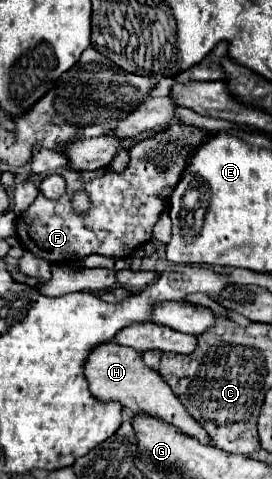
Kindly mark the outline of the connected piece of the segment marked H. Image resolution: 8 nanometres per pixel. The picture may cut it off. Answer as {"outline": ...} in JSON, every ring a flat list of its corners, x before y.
{"outline":[[115,341,101,343,93,347,91,353,87,355,83,365,83,375,89,383,89,391,93,397,101,401,119,401,123,407,129,407,133,413,139,411,155,413,155,417,163,417,163,421,171,421,175,427,183,429,183,433,191,433,193,437,199,437,205,445,211,445,211,441,207,441,207,433,203,433,203,429,199,429,199,425,191,421,187,409,183,409,181,401,175,397,175,393,171,393,171,387,159,377,159,373,143,365,139,351,131,347,121,347]]}

